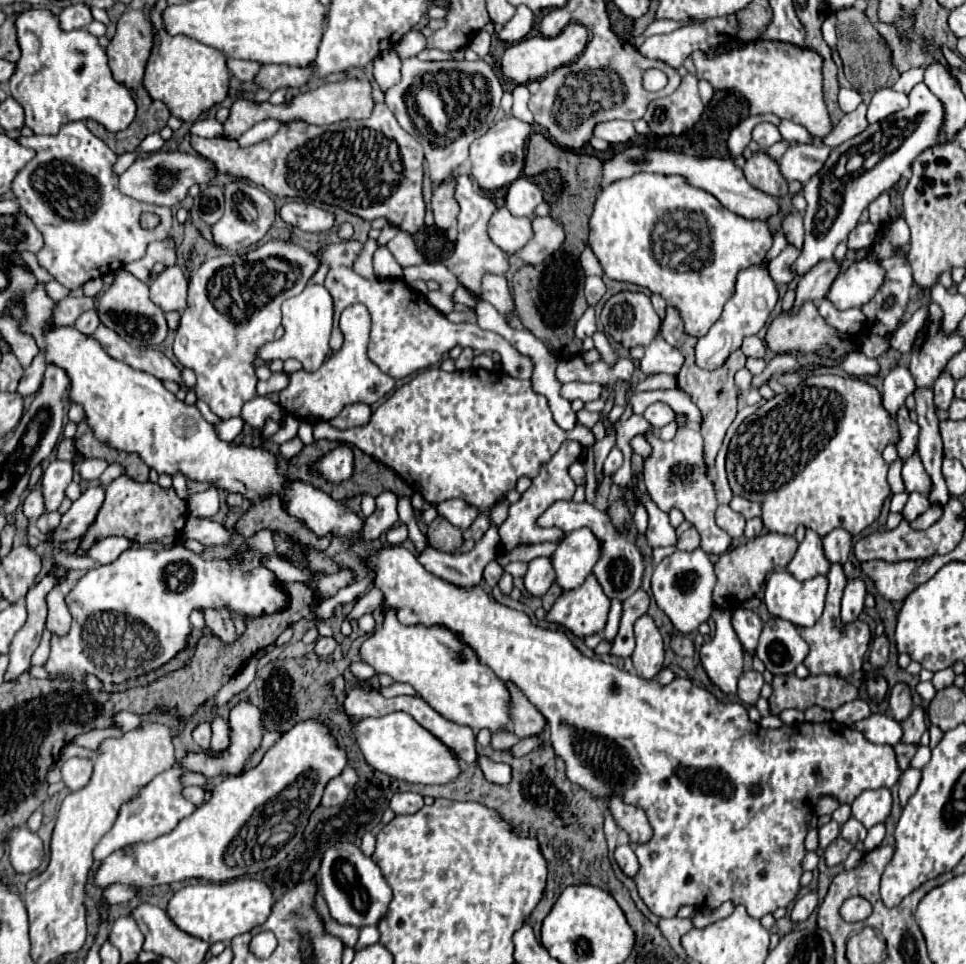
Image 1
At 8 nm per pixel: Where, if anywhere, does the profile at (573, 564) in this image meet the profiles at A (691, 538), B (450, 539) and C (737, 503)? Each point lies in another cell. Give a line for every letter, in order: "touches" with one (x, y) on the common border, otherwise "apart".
A: apart
B: apart
C: apart

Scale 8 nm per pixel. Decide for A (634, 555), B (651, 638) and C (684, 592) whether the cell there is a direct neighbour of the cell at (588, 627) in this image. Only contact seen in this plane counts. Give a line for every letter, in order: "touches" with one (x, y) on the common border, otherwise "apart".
A: touches (600, 586)
B: apart
C: apart

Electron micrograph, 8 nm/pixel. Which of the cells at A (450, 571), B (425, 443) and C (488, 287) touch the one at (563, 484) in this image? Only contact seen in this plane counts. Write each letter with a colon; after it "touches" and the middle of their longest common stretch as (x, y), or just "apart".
A: touches (499, 538)
B: touches (556, 452)
C: apart

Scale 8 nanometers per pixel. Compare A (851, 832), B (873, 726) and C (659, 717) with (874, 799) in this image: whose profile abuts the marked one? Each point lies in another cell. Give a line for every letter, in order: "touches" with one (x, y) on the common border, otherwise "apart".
A: touches (860, 822)
B: apart
C: touches (869, 789)

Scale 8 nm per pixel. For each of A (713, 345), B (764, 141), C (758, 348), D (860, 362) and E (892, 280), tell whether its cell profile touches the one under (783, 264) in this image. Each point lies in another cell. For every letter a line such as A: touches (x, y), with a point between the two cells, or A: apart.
A: touches (772, 277)
B: apart
C: apart
D: apart
E: apart

